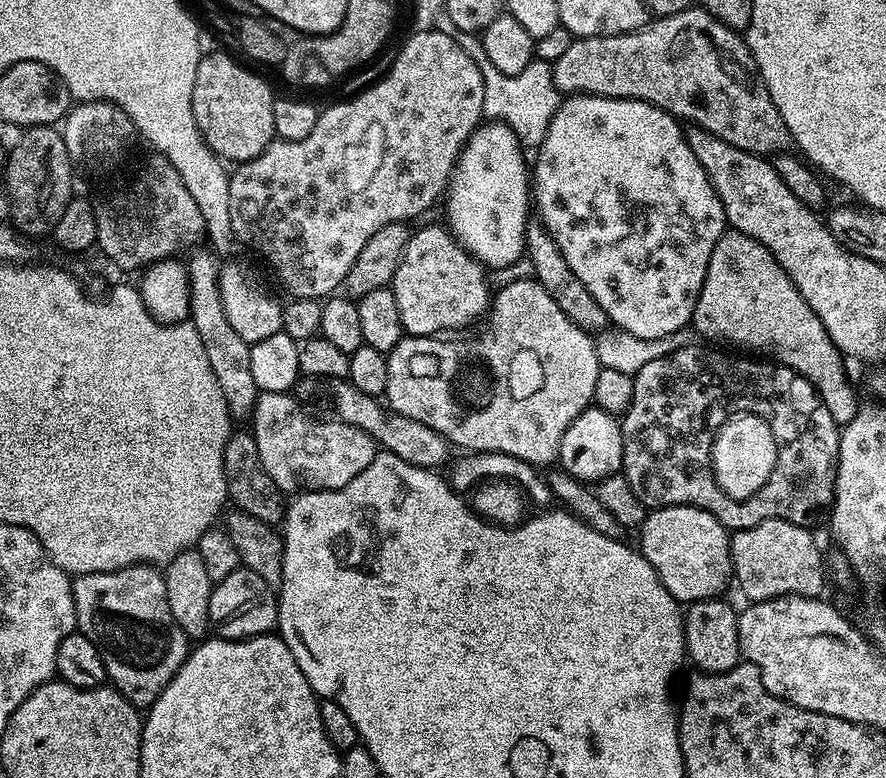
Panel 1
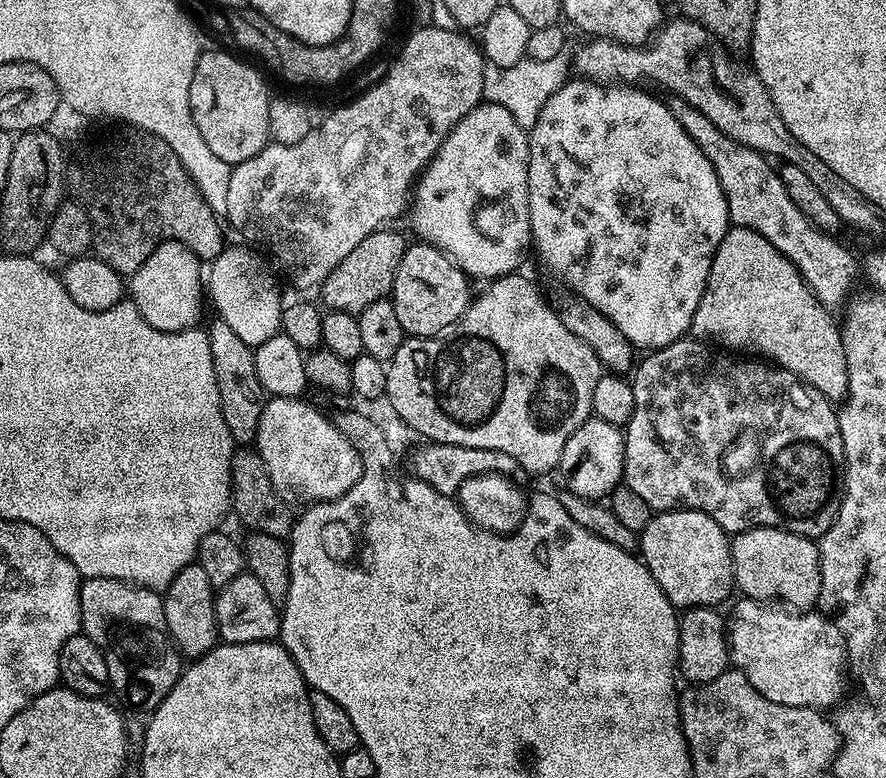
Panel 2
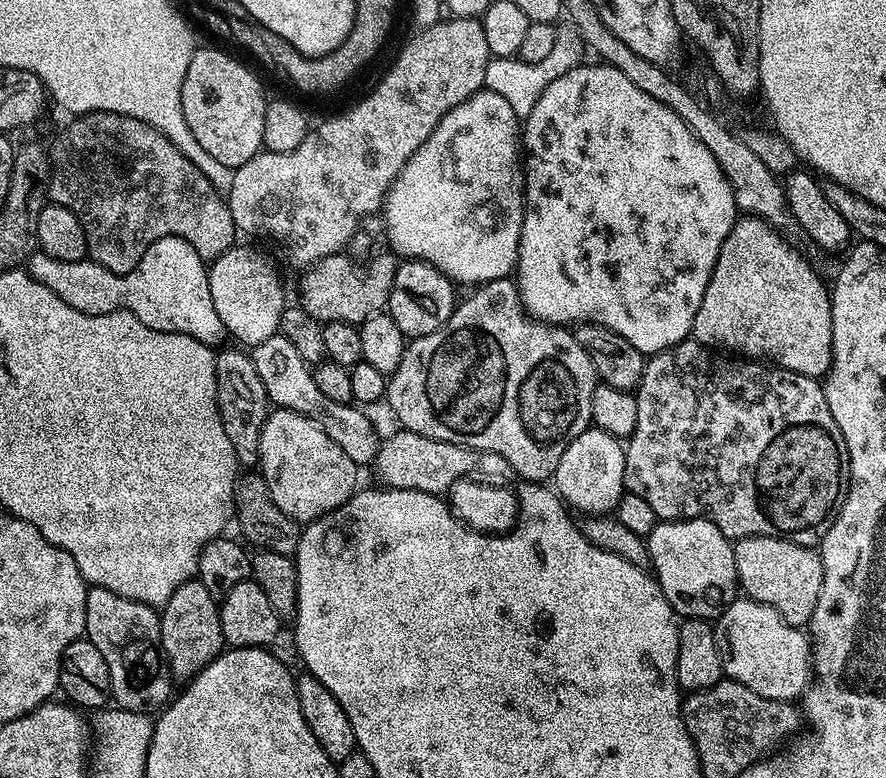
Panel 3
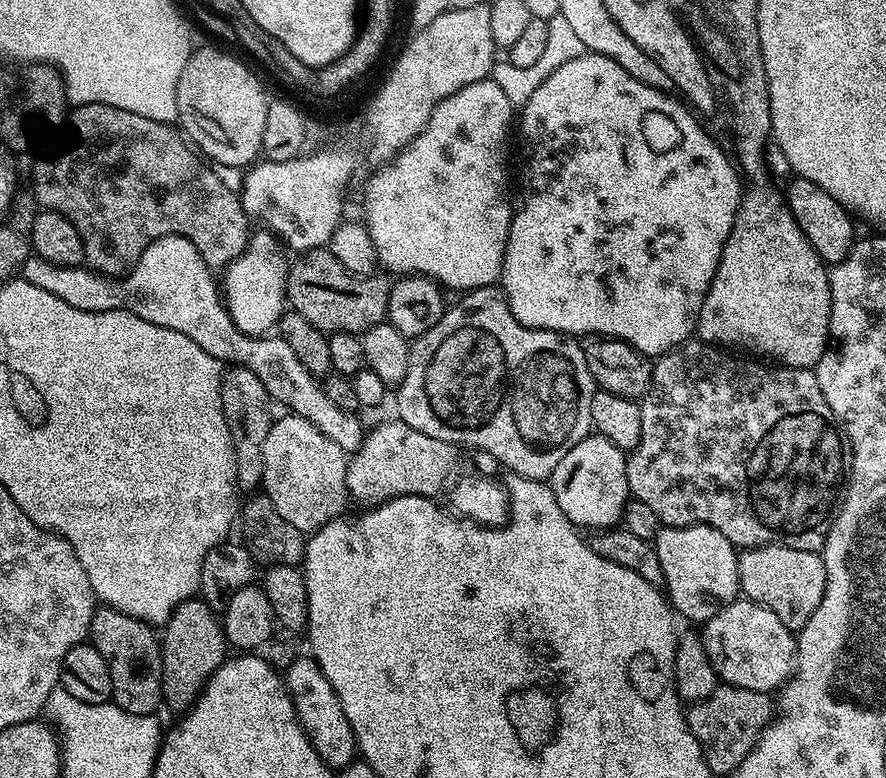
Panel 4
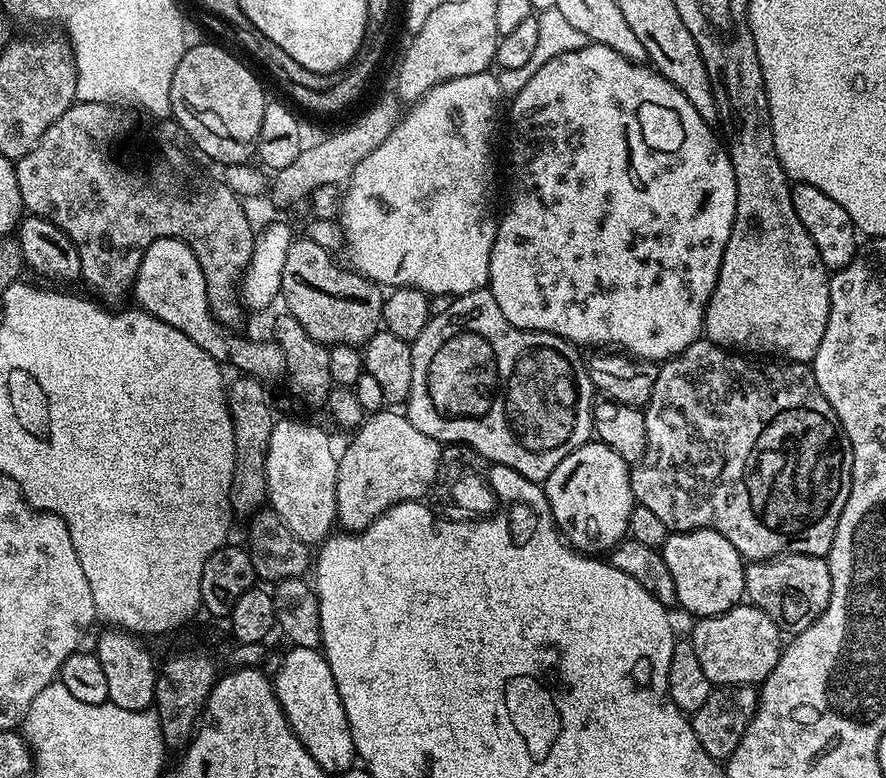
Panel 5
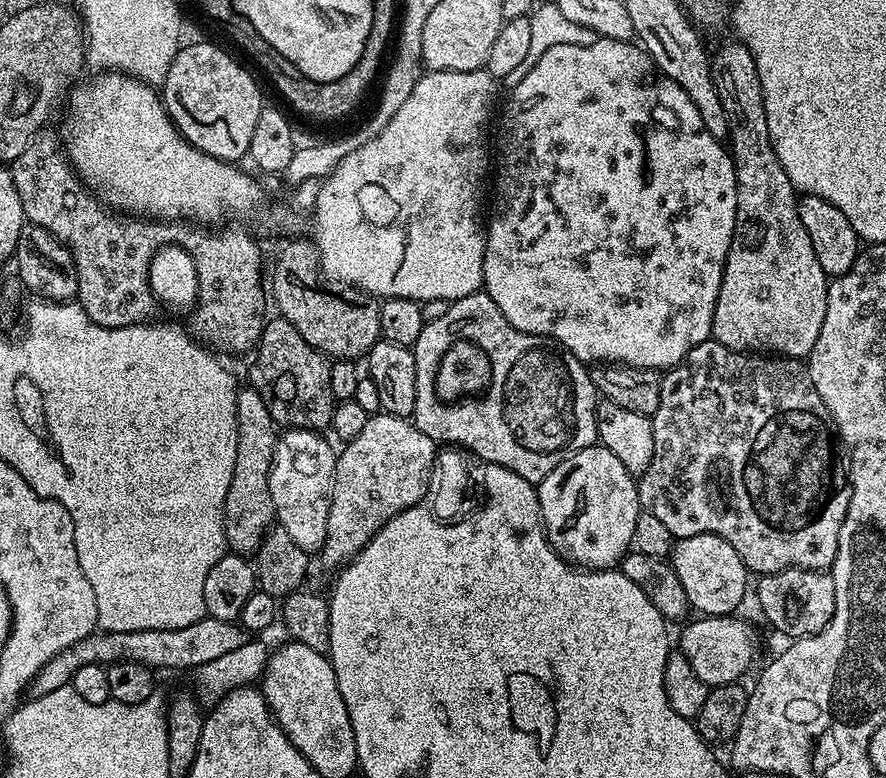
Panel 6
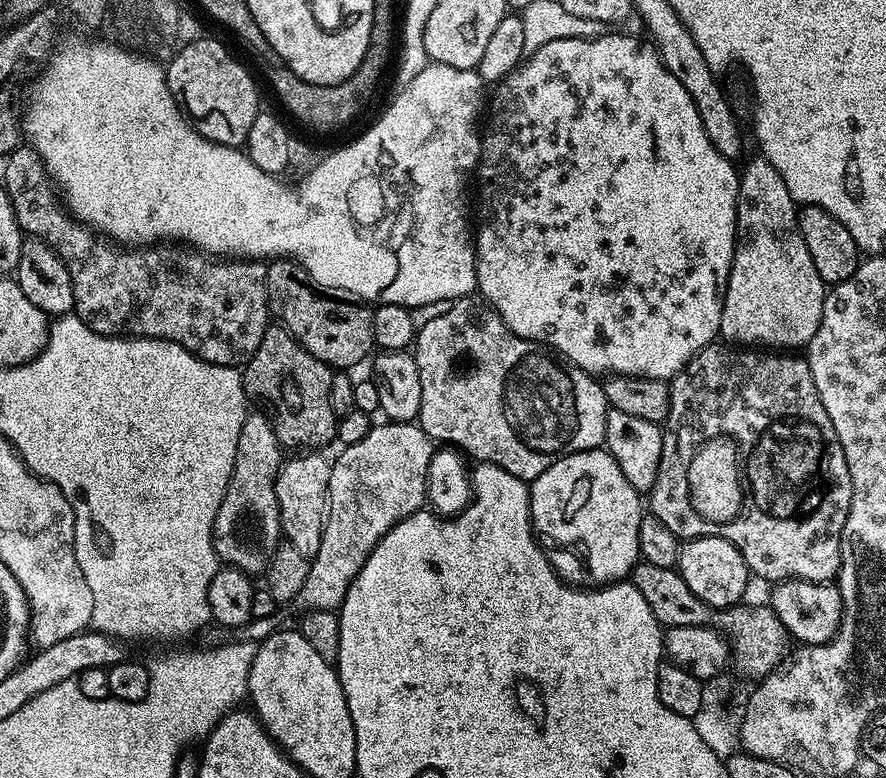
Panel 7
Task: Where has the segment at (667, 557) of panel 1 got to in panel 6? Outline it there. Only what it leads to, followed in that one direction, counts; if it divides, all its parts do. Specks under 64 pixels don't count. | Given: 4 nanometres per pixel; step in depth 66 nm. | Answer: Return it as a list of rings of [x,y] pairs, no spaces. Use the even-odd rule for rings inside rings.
[[[707,532],[677,539],[672,546],[670,563],[674,574],[678,574],[678,582],[682,582],[689,609],[700,616],[731,616],[743,602],[744,595],[747,592],[749,595],[750,573],[734,546],[720,536]]]

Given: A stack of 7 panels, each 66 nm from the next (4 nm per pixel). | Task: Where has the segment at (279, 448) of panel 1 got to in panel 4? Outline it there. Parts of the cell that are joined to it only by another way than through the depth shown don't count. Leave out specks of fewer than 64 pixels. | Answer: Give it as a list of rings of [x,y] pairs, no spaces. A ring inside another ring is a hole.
[[[284,415],[281,420],[280,417],[273,419],[266,434],[262,450],[262,492],[274,502],[274,510],[278,510],[294,530],[311,534],[341,515],[347,509],[344,507],[350,504],[346,486],[349,457],[306,418]]]

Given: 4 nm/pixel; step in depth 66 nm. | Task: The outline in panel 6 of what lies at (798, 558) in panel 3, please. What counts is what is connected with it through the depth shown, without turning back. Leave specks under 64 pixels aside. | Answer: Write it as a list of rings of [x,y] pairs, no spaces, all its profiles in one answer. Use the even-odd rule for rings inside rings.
[[[787,568],[781,572],[769,572],[755,581],[754,596],[764,611],[764,616],[788,638],[813,636],[830,622],[836,605],[834,578],[831,571],[814,568]]]

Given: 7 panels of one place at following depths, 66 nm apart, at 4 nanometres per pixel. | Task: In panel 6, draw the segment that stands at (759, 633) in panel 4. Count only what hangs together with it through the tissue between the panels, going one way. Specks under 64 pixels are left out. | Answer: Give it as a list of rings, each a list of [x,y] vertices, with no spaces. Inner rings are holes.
[[[733,614],[692,618],[696,620],[689,619],[680,632],[678,651],[686,654],[690,666],[694,666],[694,674],[698,674],[698,678],[702,678],[702,682],[709,689],[737,683],[741,679],[740,675],[751,666],[752,659],[756,656],[756,636],[752,633],[751,626],[738,617],[739,615]]]

